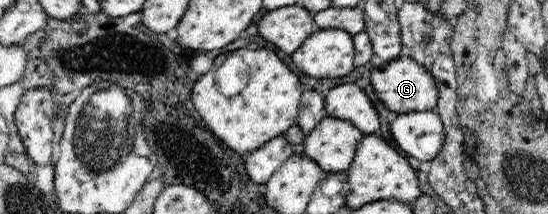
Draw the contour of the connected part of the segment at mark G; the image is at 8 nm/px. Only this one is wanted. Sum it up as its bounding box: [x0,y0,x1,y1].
[371,55,439,114]

